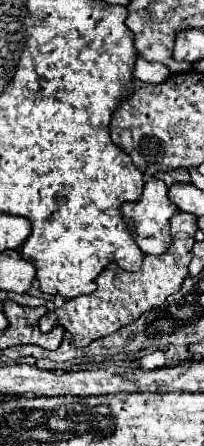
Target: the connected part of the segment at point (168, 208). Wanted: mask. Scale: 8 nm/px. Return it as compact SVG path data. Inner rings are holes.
M149 177L143 189L141 199L133 201L133 203L125 203L121 205L121 215L125 217L125 223L135 239L135 243L141 247L143 253L151 253L151 255L161 255L169 249L171 245L171 235L169 235L169 219L177 213L177 205L173 205L167 197L167 185L157 179L157 177Z

